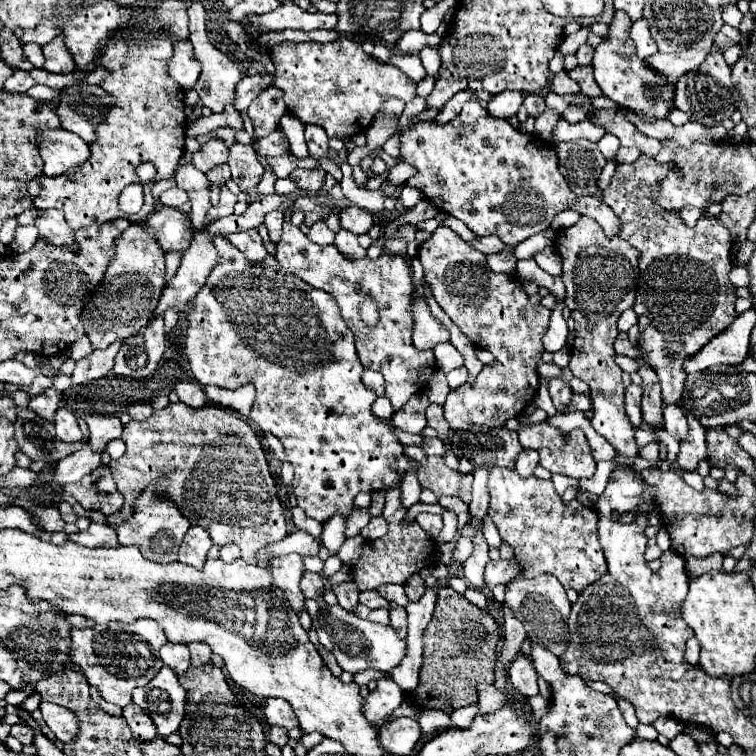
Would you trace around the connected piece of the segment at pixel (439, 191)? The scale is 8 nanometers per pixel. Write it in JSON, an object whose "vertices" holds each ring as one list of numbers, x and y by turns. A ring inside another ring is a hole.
{"vertices":[[476,99,464,103,456,119,448,123,420,121,418,125,414,125,414,129,406,131,400,143,400,157,418,171,414,177,408,179,410,187,420,189,426,199,430,199,440,211,446,211,448,215,464,221,464,225,476,235,498,235,508,247,516,247,528,237,546,231,552,219,564,209,574,209,580,215,592,217,604,229,604,235,608,239,620,233,620,219,612,209,608,209,608,205,602,203,602,199,578,197,570,191,568,183,558,171,558,159,552,145,544,143,536,135,518,131,502,119,492,119]]}

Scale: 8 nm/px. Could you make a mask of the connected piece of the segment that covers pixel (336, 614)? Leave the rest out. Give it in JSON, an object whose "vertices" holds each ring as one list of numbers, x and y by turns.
{"vertices":[[340,605,322,607,320,617,312,621,312,627,318,631,320,643,334,653,338,665,354,675,366,669,392,671,406,657,406,641,398,637,394,627,358,619,354,613,344,611]]}

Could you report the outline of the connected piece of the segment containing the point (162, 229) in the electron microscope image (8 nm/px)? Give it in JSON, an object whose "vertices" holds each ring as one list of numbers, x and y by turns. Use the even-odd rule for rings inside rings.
{"vertices":[[160,207,154,215,150,215,144,221,144,225,150,227,152,233,156,231,156,239,164,251,182,253,184,249,190,247,194,227,192,227,188,215,184,215,182,211]]}

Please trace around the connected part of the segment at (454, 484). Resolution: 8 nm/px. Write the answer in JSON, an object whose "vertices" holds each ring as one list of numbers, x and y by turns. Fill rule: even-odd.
{"vertices":[[424,437,424,453,428,455,428,463,424,467,418,465,418,479,422,487,428,487,436,497,458,495,464,501,470,501,472,473,460,475,458,471,452,471,444,461,444,451,446,447,440,439]]}

